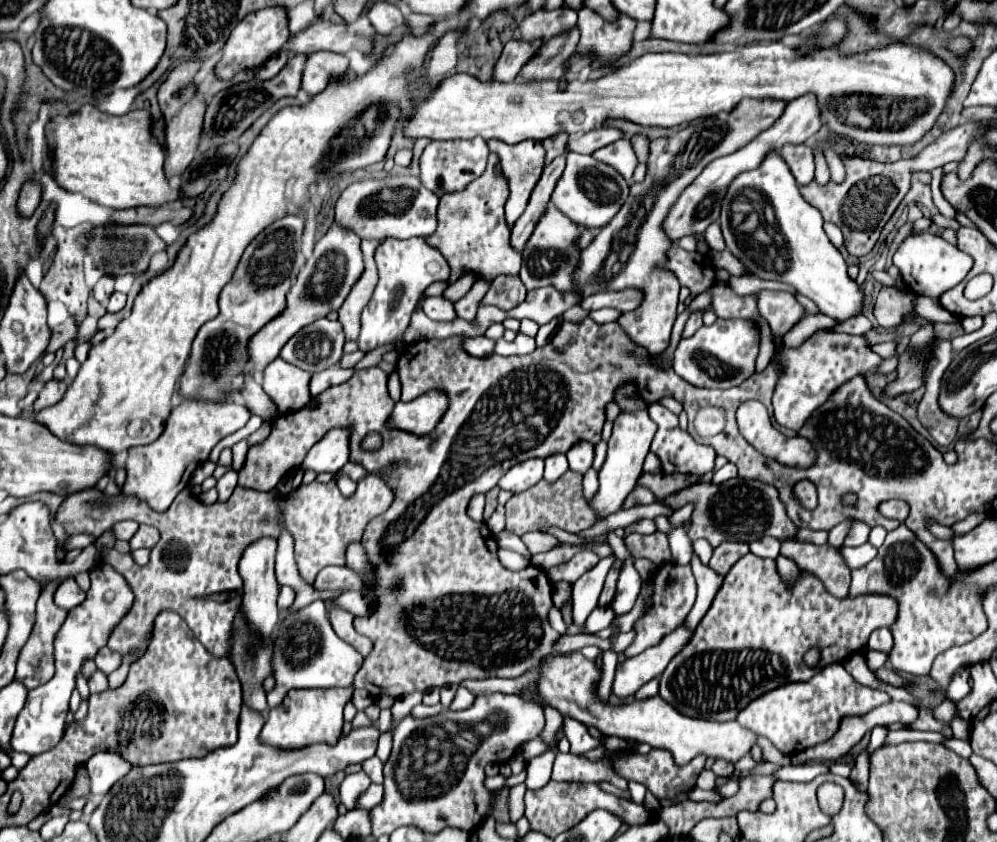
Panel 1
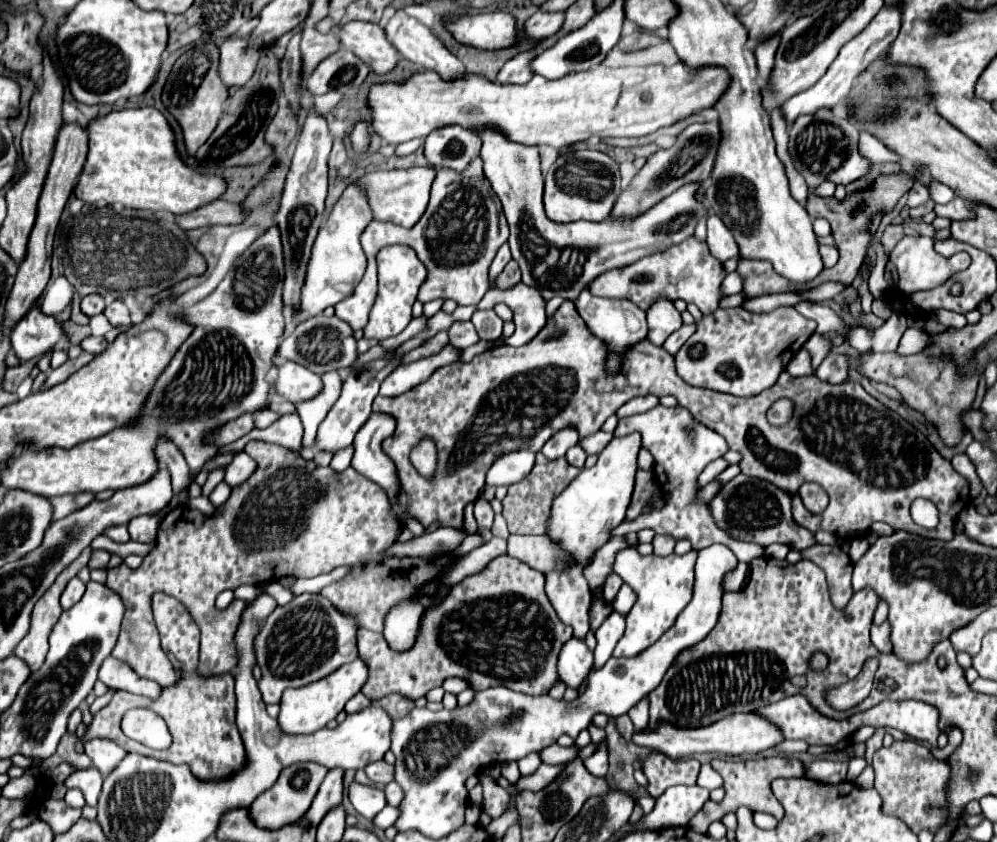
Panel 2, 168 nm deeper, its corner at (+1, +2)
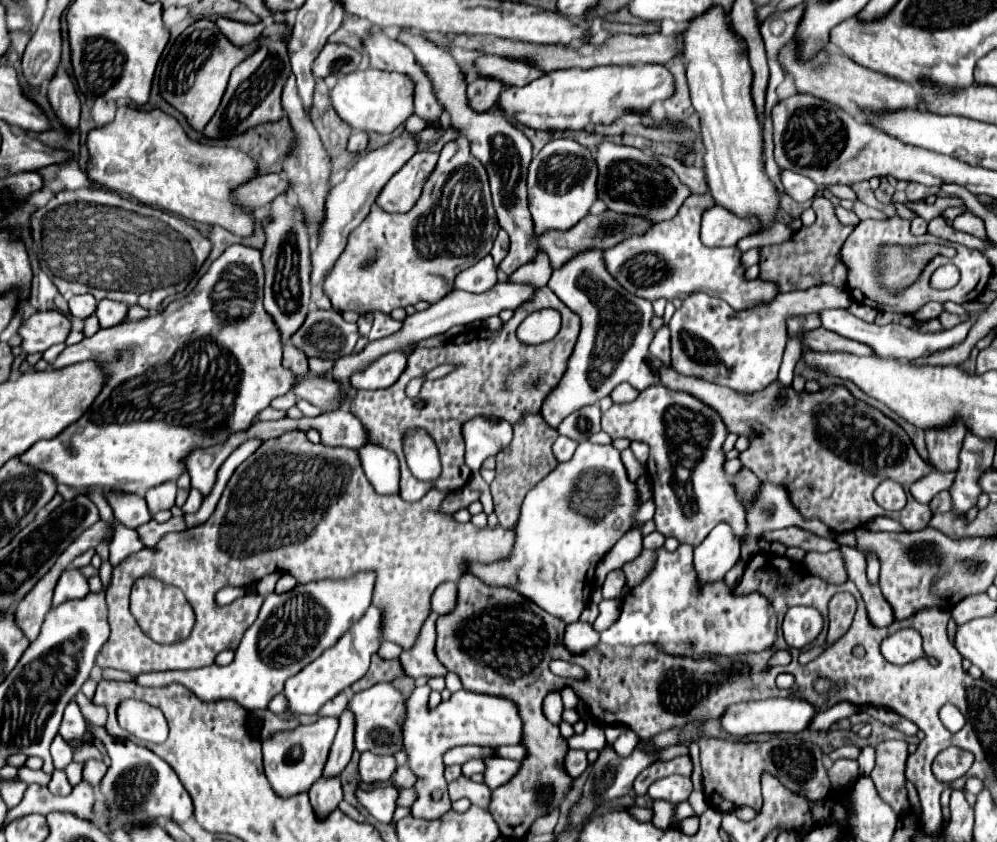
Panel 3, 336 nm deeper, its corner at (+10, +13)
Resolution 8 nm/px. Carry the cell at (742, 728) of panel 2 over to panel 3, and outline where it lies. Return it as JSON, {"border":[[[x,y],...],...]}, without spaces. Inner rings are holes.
{"border":[[[771,698],[759,702],[743,702],[735,704],[723,714],[723,728],[733,736],[747,736],[747,734],[761,734],[761,732],[801,732],[811,724],[815,716],[815,708],[803,698]]]}

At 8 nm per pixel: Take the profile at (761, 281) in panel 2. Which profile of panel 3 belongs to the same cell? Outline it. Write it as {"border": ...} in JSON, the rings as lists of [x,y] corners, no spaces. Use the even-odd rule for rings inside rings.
{"border":[[[817,196],[813,200],[813,210],[817,214],[817,220],[813,226],[803,226],[783,244],[763,246],[761,248],[761,274],[763,280],[775,280],[781,286],[781,292],[791,290],[807,290],[811,286],[819,284],[833,284],[843,286],[847,278],[847,270],[843,264],[839,264],[839,248],[847,240],[847,236],[853,232],[849,226],[841,226],[835,218],[833,204],[827,198]]]}

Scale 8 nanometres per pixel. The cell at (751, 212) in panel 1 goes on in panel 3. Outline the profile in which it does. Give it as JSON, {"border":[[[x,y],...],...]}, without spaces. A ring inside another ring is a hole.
{"border":[[[711,8],[707,14],[697,16],[695,20],[687,22],[681,32],[681,54],[687,58],[687,80],[691,90],[693,108],[701,118],[701,134],[705,144],[705,168],[707,168],[707,182],[709,190],[719,206],[731,208],[737,216],[757,216],[763,226],[761,230],[769,228],[775,222],[775,212],[779,206],[779,194],[773,186],[773,182],[765,174],[763,164],[763,130],[757,120],[757,112],[751,98],[751,80],[753,70],[749,66],[747,54],[745,54],[745,40],[743,36],[735,34],[731,30],[731,24],[727,22],[727,16],[721,8]]]}

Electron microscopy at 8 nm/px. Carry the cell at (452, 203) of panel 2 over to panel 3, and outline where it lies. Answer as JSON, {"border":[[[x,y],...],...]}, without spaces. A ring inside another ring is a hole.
{"border":[[[459,136],[443,146],[435,172],[425,184],[423,196],[415,204],[413,210],[405,214],[389,214],[381,206],[373,204],[367,218],[351,232],[349,242],[333,266],[331,274],[323,282],[323,292],[333,302],[333,310],[347,312],[353,310],[357,314],[367,312],[383,312],[389,314],[395,308],[405,308],[415,302],[441,300],[447,292],[453,290],[453,280],[465,268],[477,264],[491,252],[493,240],[499,232],[497,214],[491,202],[487,170],[485,166],[471,154],[469,140]],[[369,258],[375,258],[371,266],[365,266]]]}

